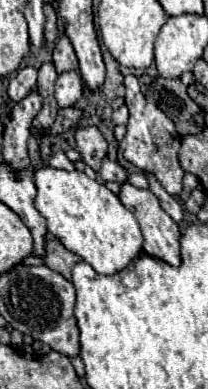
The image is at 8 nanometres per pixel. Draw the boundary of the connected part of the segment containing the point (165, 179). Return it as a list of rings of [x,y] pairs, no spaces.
[[[125,75],[125,89],[127,89],[125,105],[129,107],[129,123],[127,123],[127,135],[119,143],[119,151],[129,163],[139,167],[141,171],[155,175],[155,179],[163,185],[163,189],[169,195],[177,197],[183,191],[183,175],[185,175],[177,159],[181,137],[175,131],[175,125],[171,123],[171,119],[167,119],[167,115],[163,115],[163,111],[159,111],[155,103],[149,103],[143,97],[135,75]]]

